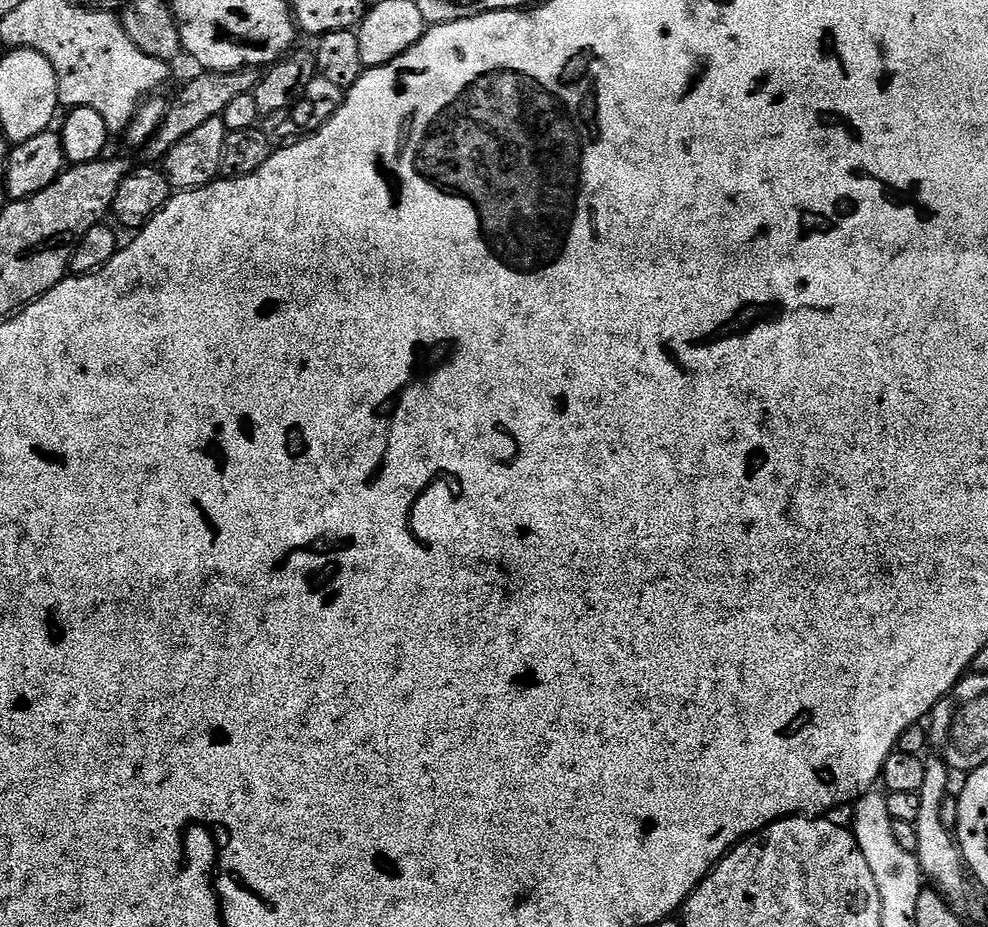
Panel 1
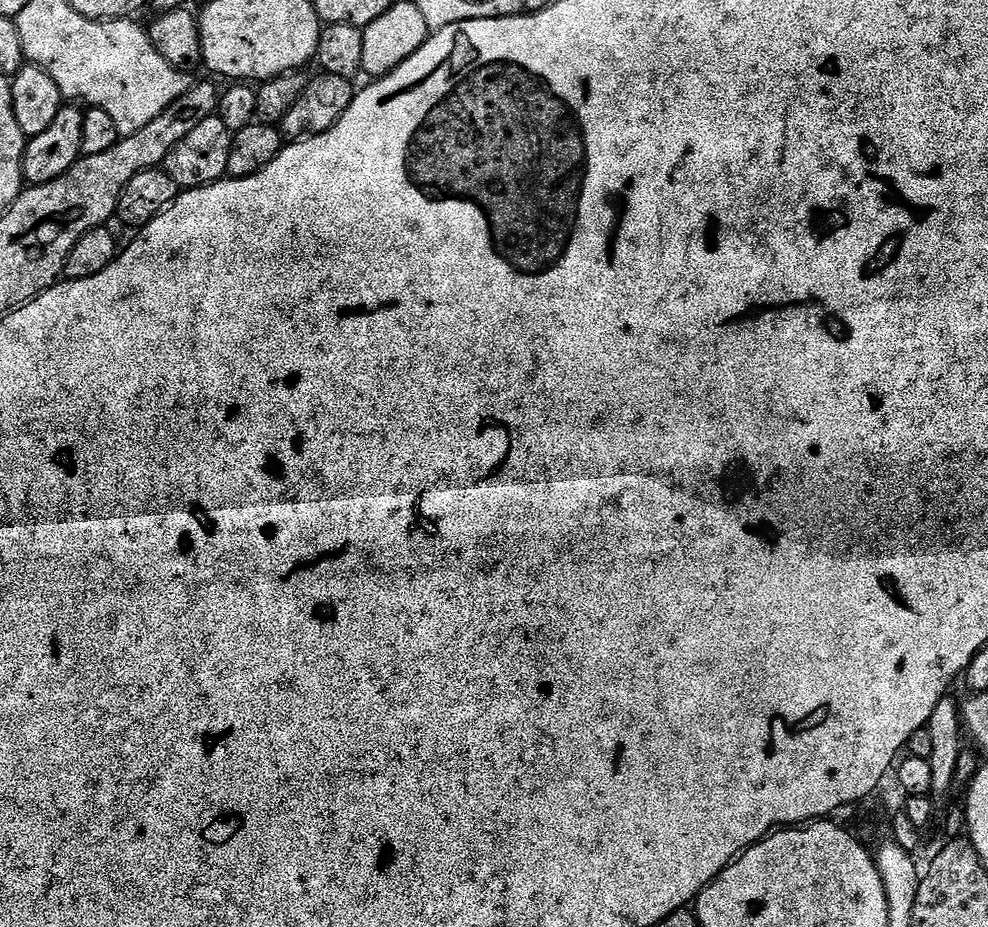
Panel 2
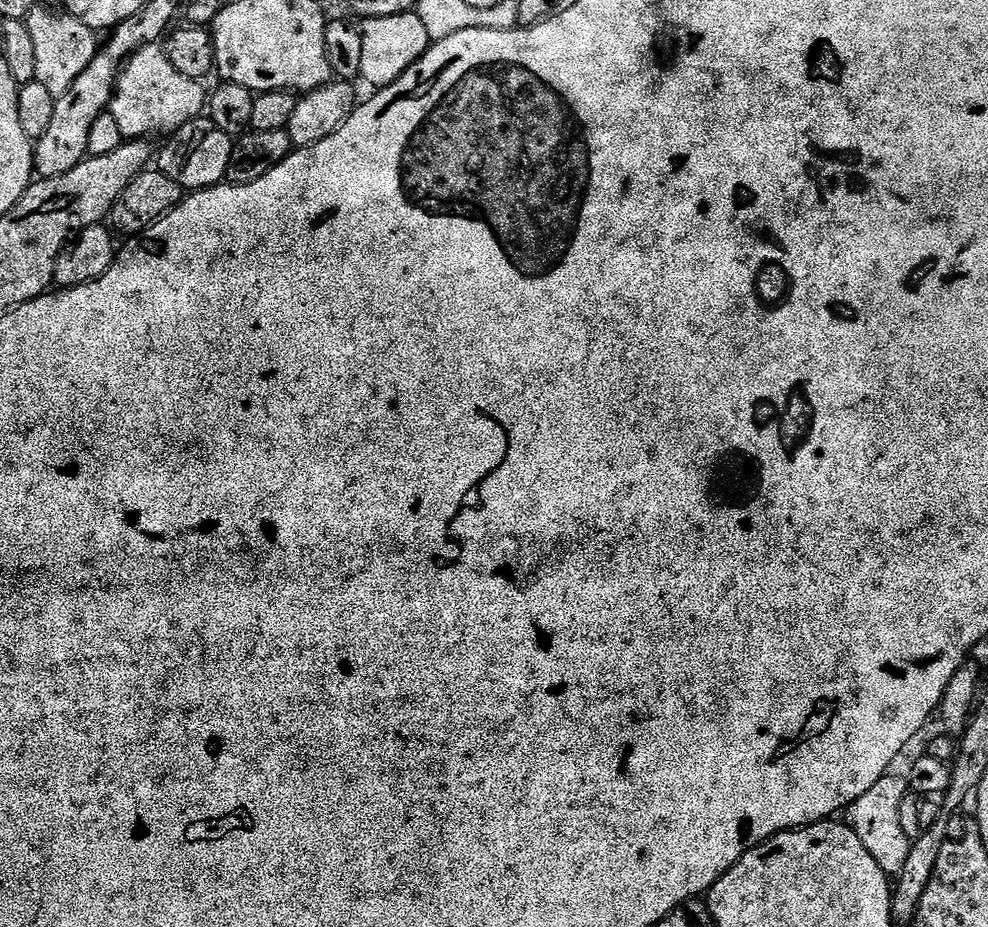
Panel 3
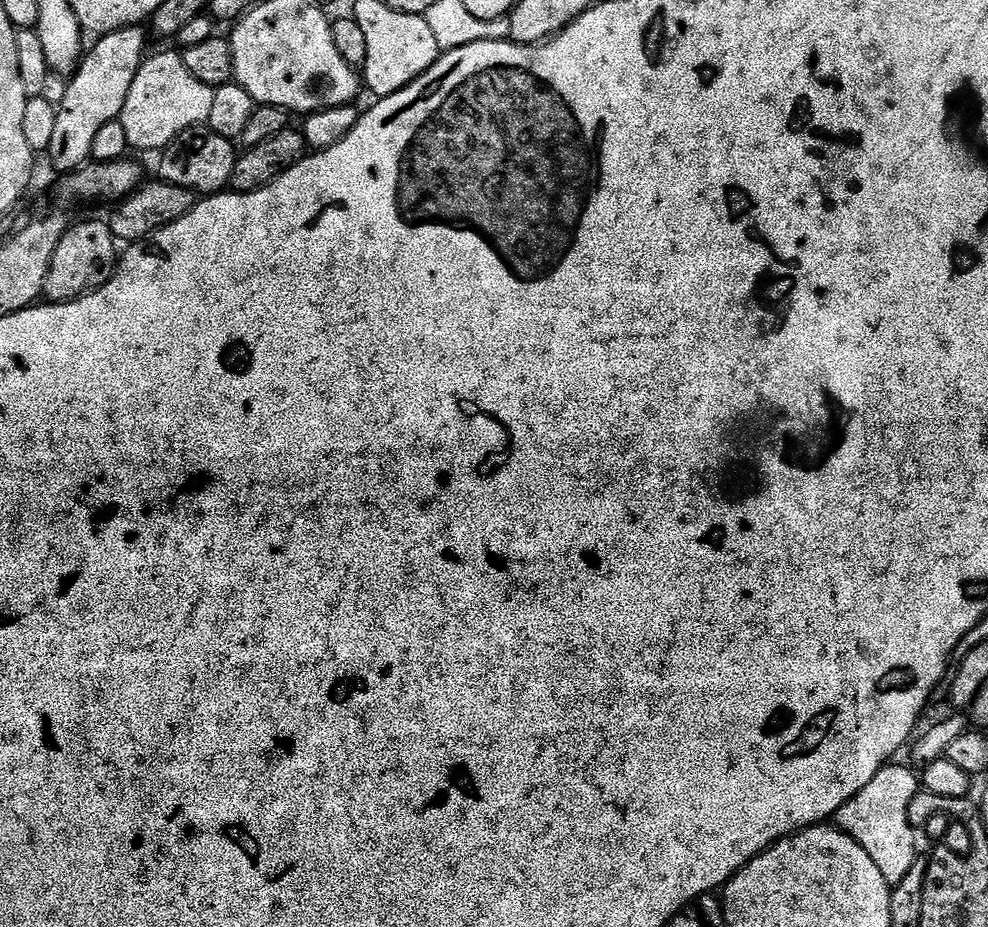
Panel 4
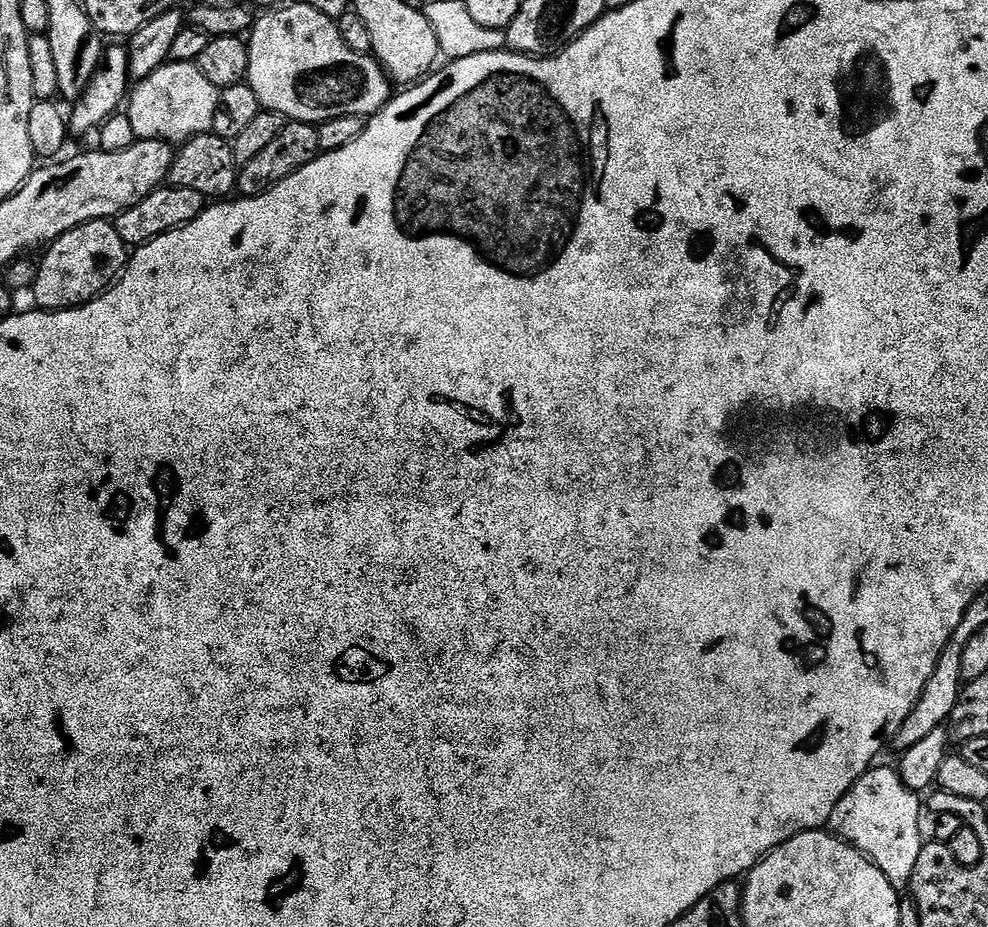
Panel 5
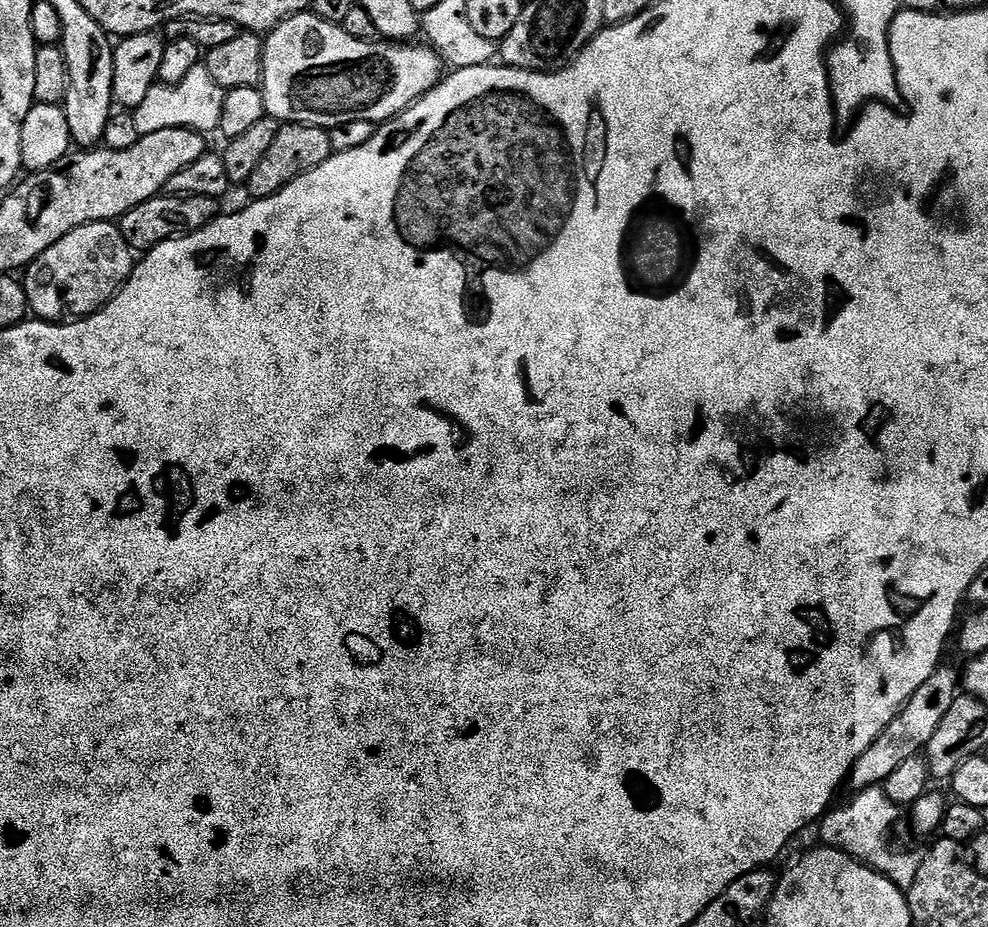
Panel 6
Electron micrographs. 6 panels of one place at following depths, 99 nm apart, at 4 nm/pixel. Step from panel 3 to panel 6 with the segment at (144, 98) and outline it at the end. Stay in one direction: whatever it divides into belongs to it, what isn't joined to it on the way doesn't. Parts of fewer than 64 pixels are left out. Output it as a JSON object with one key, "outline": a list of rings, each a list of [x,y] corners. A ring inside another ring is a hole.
{"outline":[[[203,66],[190,70],[190,74],[186,74],[186,78],[182,78],[182,82],[177,84],[157,82],[150,94],[146,94],[142,106],[134,112],[140,135],[154,134],[154,130],[171,128],[192,128],[201,134],[215,133],[222,118],[224,94],[225,89],[219,88]]]}

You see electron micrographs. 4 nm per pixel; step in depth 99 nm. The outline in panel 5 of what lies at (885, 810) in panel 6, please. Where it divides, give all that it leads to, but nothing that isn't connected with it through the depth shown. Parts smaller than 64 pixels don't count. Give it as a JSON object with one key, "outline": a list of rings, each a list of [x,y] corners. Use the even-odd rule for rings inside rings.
{"outline":[[[874,766],[868,772],[860,776],[858,782],[850,788],[846,795],[842,796],[842,801],[838,806],[834,806],[834,811],[828,819],[827,829],[833,835],[846,841],[853,848],[858,849],[868,857],[884,874],[896,891],[905,891],[914,872],[914,865],[918,862],[918,855],[924,845],[924,838],[920,832],[920,808],[922,812],[921,797],[904,785],[897,769],[880,768]]]}

